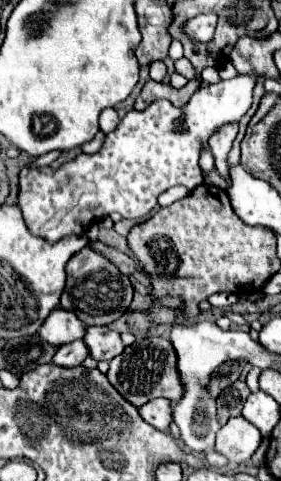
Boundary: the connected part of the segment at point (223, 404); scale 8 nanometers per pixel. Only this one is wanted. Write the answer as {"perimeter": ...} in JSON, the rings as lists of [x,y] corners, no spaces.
{"perimeter":[[[235,381],[231,387],[223,389],[221,395],[217,397],[217,421],[221,425],[225,425],[225,421],[229,417],[235,417],[235,415],[241,415],[241,409],[243,409],[243,403],[245,403],[245,397],[249,395],[249,387],[245,385],[245,381]]]}

